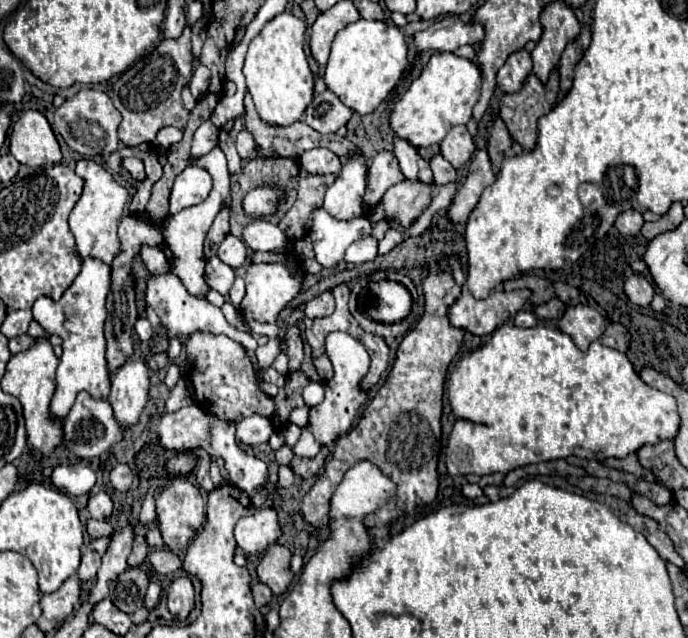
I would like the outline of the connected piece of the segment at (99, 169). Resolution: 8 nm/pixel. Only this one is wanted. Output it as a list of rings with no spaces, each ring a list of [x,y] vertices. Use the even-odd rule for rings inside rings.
[[[82,158],[76,164],[76,174],[84,180],[84,192],[76,202],[74,210],[70,212],[70,228],[76,236],[78,252],[80,256],[102,258],[102,262],[110,264],[120,250],[116,230],[118,230],[122,210],[128,202],[128,190],[120,182],[116,182],[114,176],[104,166],[100,166],[92,158]]]

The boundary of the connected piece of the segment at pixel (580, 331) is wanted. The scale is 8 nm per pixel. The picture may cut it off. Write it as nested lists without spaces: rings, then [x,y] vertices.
[[[582,304],[568,307],[558,322],[558,328],[564,334],[570,334],[574,338],[574,344],[580,350],[586,350],[590,342],[598,340],[606,326],[608,326],[608,320],[598,310]]]

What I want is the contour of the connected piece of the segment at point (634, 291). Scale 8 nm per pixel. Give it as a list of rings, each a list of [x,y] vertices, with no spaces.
[[[642,274],[628,276],[624,282],[624,290],[626,290],[626,296],[630,298],[630,302],[634,302],[638,306],[648,306],[654,296],[654,286]]]

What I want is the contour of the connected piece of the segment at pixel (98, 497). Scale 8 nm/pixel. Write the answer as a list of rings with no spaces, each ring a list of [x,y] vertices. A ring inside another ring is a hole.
[[[106,492],[92,494],[90,500],[88,500],[88,512],[96,520],[110,518],[110,514],[112,514],[112,500],[110,500],[110,496]]]

